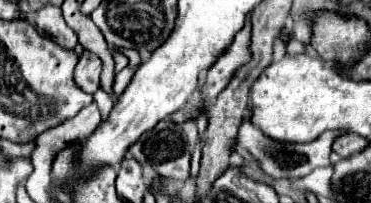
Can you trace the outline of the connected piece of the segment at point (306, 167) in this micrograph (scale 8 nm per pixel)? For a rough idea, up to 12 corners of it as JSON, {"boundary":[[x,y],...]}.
{"boundary":[[251,103],[233,153],[273,179],[305,177],[329,165],[323,133],[309,143],[271,141],[251,123]]}

